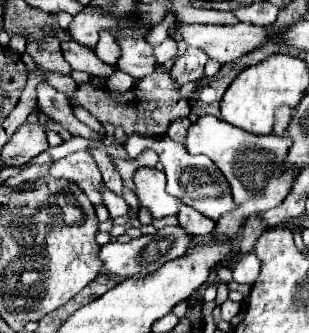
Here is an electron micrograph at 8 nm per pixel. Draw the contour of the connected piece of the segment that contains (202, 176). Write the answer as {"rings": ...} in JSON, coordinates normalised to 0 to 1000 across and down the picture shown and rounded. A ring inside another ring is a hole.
{"rings":[[[430,399],[401,435],[401,447],[424,465],[424,474],[440,474],[469,447],[495,447],[515,465],[534,526],[540,526],[540,580],[586,598],[599,616],[638,628],[663,652],[702,664],[709,652],[748,640],[767,622],[748,592],[748,562],[741,562],[735,538],[715,526],[715,514],[702,508],[702,495],[663,465],[618,465],[592,429],[573,429],[573,423],[547,417],[540,405],[476,411],[456,399]]]}

